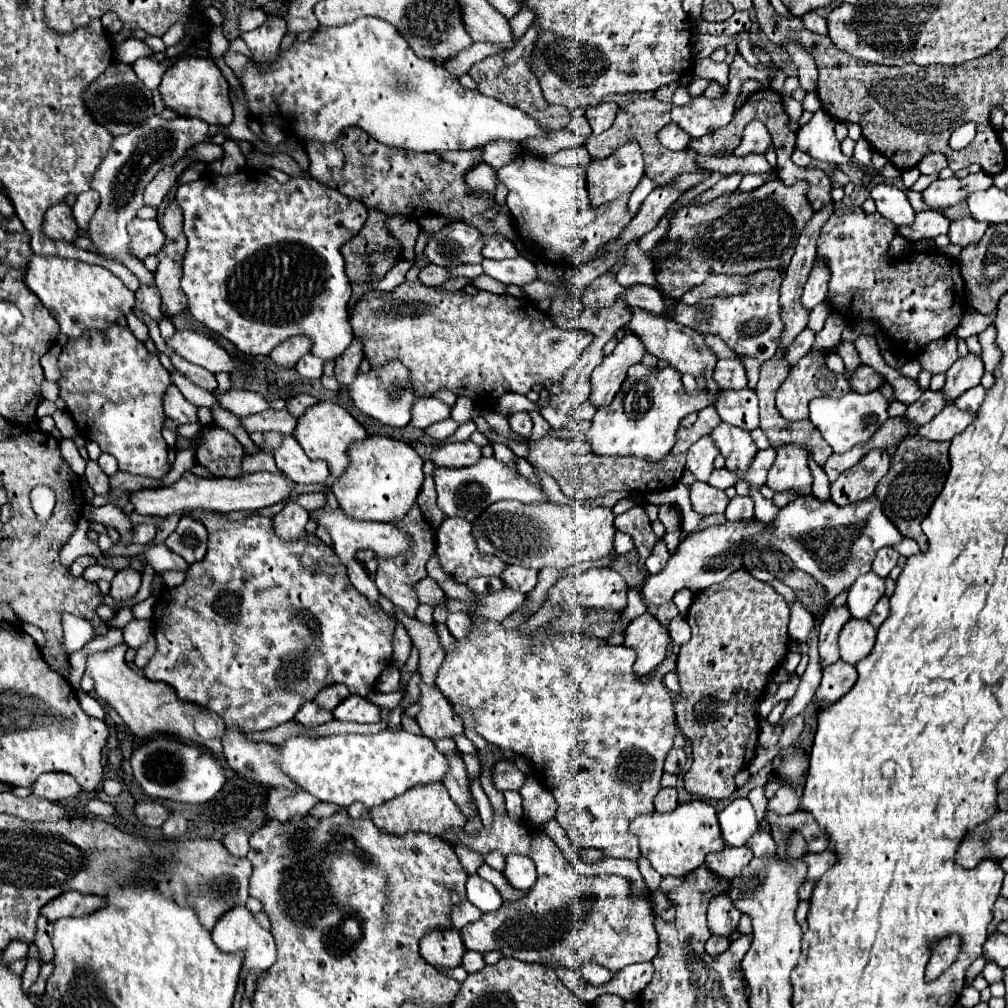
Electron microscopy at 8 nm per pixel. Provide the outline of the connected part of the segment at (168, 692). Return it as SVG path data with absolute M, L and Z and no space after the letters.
M119 643L107 651L95 651L87 655L87 675L95 681L95 693L99 699L107 705L111 705L123 719L123 723L139 737L147 737L151 733L173 733L173 737L181 737L181 741L193 741L197 745L209 747L211 753L223 755L221 739L225 735L223 721L209 713L207 709L201 709L197 705L179 701L175 695L175 689L147 679L139 671L133 671L125 661L127 645Z

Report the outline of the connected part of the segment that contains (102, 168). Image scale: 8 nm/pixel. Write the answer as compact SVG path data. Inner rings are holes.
M155 115L145 121L145 125L139 125L131 133L113 139L107 157L101 161L91 181L91 189L101 195L101 203L87 229L87 237L91 239L93 251L97 255L117 263L123 263L125 257L133 257L127 225L137 217L137 211L145 207L143 191L147 183L157 175L159 169L179 161L193 145L205 141L207 135L209 125L205 121L197 121L191 117L177 117L173 121L165 121Z

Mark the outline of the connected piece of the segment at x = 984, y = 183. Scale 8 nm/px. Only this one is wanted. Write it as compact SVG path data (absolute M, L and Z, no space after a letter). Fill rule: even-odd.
M979 171L979 173L967 175L965 179L957 179L957 177L937 179L925 191L921 191L921 197L929 207L943 209L943 207L957 205L959 201L967 199L973 191L989 189L991 185L993 185L991 175L985 171Z

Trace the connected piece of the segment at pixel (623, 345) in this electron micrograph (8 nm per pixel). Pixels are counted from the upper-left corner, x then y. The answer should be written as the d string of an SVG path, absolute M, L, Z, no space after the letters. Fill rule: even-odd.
M629 325L623 327L623 333L625 335L617 341L617 347L613 349L613 353L605 357L603 363L591 373L591 397L589 399L597 407L609 405L609 401L613 401L617 389L627 377L627 369L639 363L647 353L645 345L629 329Z

